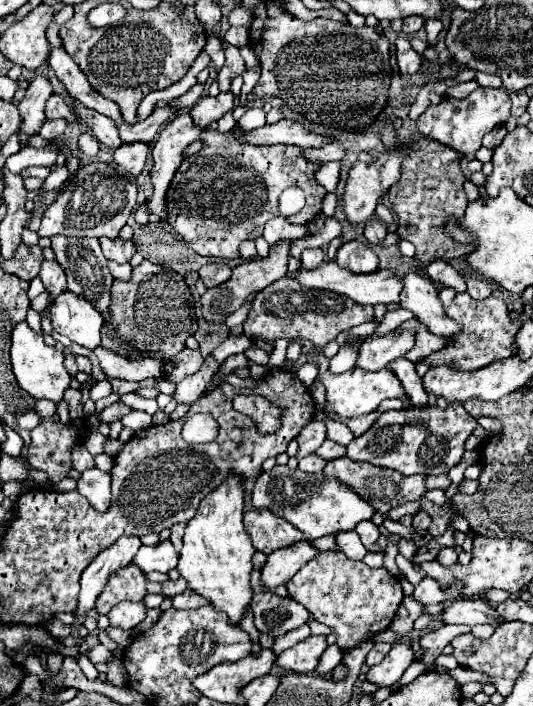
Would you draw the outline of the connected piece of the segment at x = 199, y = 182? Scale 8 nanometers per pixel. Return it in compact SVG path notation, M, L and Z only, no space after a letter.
M210 131L210 139L204 139L204 147L182 161L178 171L174 173L174 179L166 193L166 211L168 221L174 229L180 229L180 235L186 239L186 243L198 253L206 257L220 257L220 259L236 259L238 257L238 245L244 239L258 239L262 235L264 223L272 217L278 217L278 197L288 187L300 187L306 193L306 207L296 213L288 215L286 219L290 223L306 223L312 217L320 213L322 197L326 189L318 185L314 179L314 171L318 165L312 165L304 159L300 147L290 145L270 145L270 147L254 147L248 143L240 143L232 137L232 133L216 133Z

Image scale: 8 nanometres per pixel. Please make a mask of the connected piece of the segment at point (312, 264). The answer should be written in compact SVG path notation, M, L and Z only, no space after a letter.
M306 249L302 253L302 259L300 259L304 269L316 269L316 265L320 265L322 261L324 261L324 251L322 249Z

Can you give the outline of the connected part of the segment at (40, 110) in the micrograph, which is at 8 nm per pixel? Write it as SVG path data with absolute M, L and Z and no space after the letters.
M38 75L34 77L34 81L28 85L26 89L26 95L24 99L20 101L18 109L20 109L20 115L24 117L24 125L20 127L20 131L24 133L20 137L20 143L22 147L26 145L26 139L28 135L36 133L40 129L40 125L44 123L44 107L46 107L46 101L48 97L52 95L52 83L48 77L44 75Z

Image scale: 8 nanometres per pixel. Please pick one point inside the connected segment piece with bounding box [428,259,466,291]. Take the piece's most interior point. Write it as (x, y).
(441, 271)

